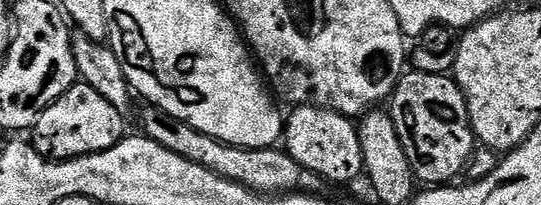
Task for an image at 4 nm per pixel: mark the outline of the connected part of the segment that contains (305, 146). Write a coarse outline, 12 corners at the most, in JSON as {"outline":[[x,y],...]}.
{"outline":[[307,104],[284,120],[284,148],[323,181],[363,175],[351,117]]}

